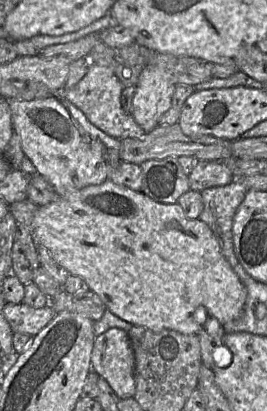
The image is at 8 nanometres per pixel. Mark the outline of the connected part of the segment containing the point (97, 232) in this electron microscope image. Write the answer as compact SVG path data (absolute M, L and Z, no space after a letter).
M107 179L102 184L87 186L72 192L69 195L60 196L47 205L39 206L31 225L31 229L36 248L37 245L46 247L52 257L70 274L79 276L86 281L90 289L100 296L106 308L117 317L132 325L142 326L153 332L169 329L182 334L198 335L202 327L194 319L194 313L197 309L205 309L209 315L217 318L221 326L229 321L237 319L243 311L247 298L247 289L245 285L241 282L229 262L224 257L211 228L199 218L187 218L178 202L174 204L159 203L145 195L143 192L137 192L128 187L120 186Z

